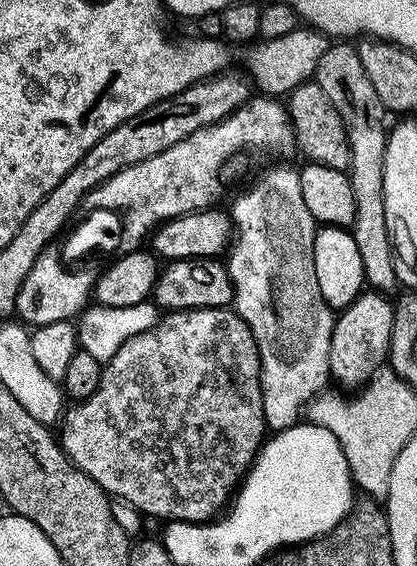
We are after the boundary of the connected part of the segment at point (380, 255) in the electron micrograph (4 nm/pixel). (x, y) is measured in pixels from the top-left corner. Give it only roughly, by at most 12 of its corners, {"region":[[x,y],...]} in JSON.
{"region":[[328,44],[313,78],[338,106],[363,280],[400,288],[385,223],[385,110],[358,48]]}

